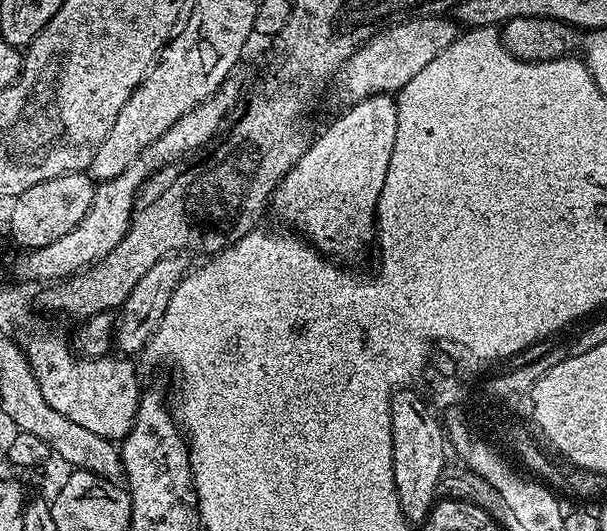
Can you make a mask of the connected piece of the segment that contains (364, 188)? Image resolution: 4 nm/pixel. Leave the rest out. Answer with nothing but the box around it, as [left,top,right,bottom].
[272,93,397,263]

